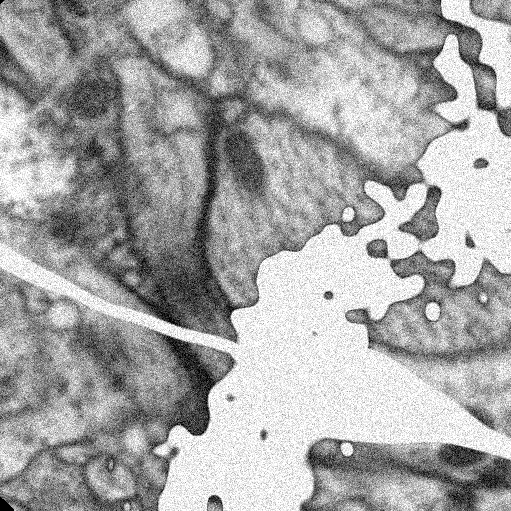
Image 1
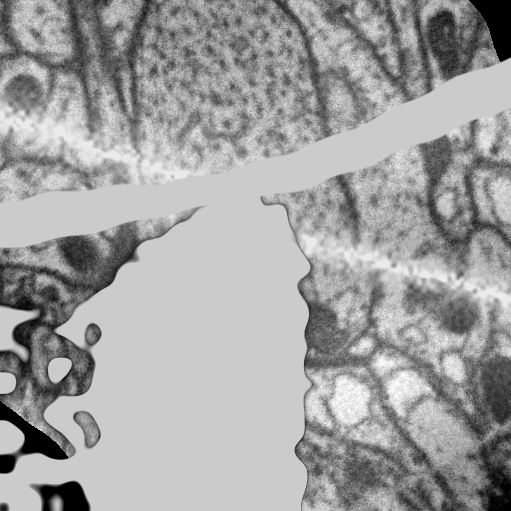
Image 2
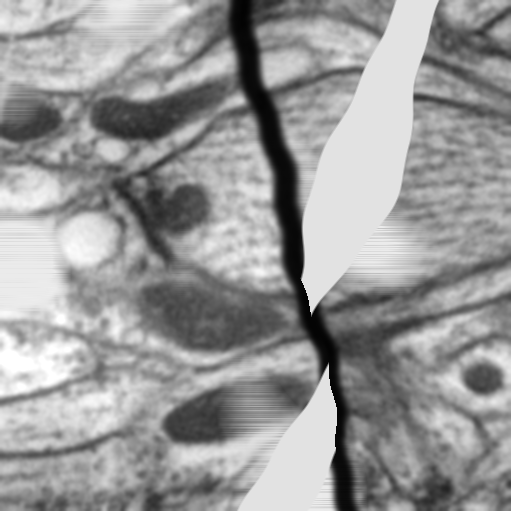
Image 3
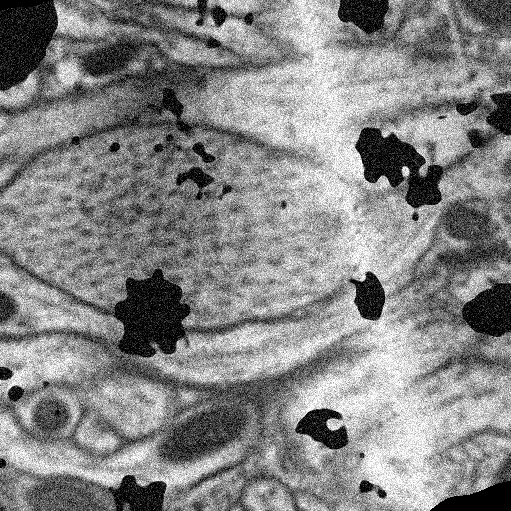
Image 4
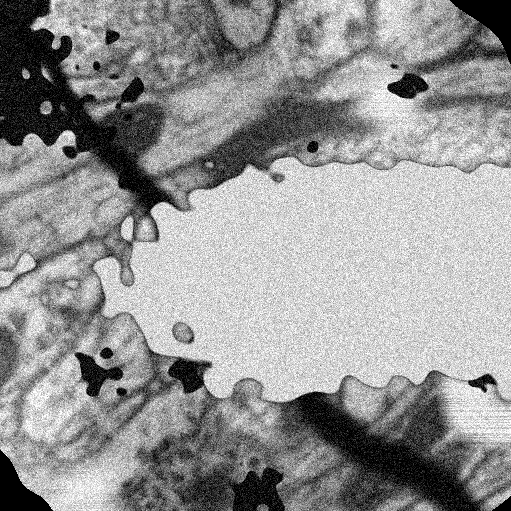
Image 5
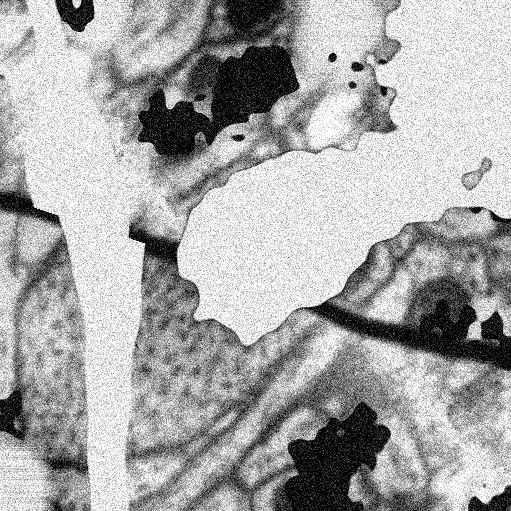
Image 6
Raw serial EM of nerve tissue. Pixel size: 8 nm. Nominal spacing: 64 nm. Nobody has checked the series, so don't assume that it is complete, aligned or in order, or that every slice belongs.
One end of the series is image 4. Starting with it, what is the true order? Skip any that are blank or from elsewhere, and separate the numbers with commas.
4, 1, 2, 6, 3, 5

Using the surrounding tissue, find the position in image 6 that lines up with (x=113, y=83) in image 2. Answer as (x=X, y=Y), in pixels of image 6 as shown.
(x=237, y=424)

